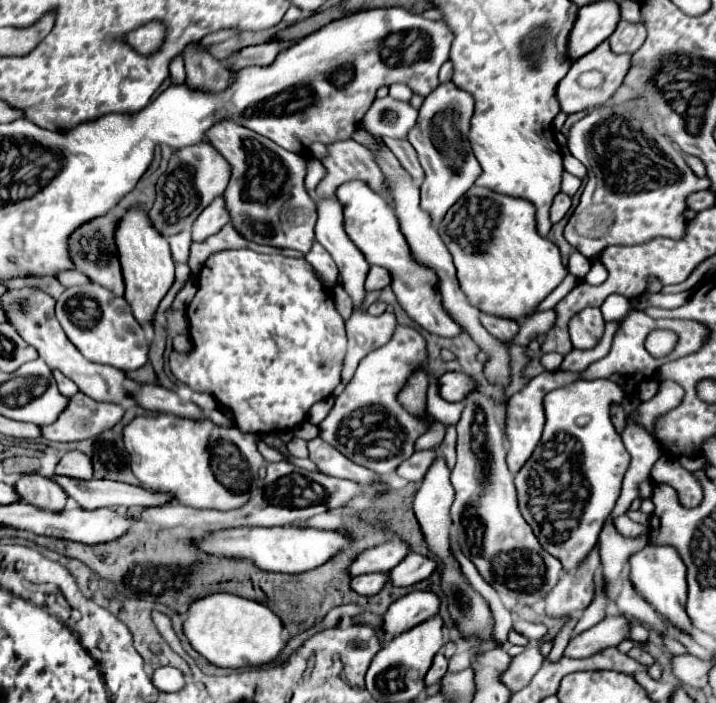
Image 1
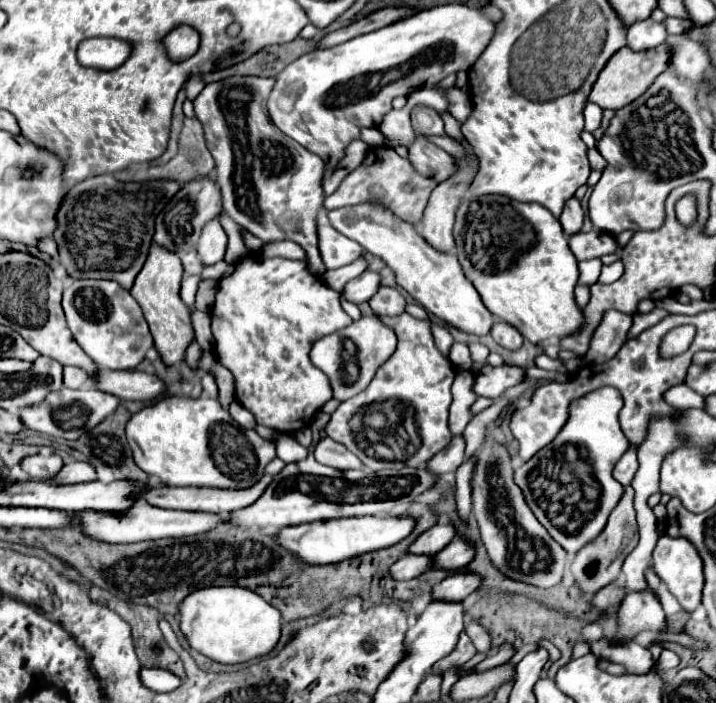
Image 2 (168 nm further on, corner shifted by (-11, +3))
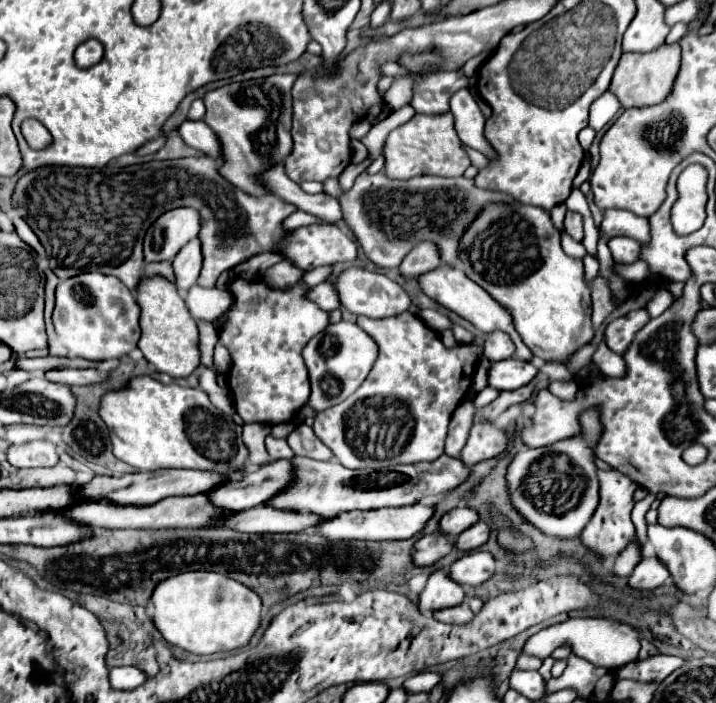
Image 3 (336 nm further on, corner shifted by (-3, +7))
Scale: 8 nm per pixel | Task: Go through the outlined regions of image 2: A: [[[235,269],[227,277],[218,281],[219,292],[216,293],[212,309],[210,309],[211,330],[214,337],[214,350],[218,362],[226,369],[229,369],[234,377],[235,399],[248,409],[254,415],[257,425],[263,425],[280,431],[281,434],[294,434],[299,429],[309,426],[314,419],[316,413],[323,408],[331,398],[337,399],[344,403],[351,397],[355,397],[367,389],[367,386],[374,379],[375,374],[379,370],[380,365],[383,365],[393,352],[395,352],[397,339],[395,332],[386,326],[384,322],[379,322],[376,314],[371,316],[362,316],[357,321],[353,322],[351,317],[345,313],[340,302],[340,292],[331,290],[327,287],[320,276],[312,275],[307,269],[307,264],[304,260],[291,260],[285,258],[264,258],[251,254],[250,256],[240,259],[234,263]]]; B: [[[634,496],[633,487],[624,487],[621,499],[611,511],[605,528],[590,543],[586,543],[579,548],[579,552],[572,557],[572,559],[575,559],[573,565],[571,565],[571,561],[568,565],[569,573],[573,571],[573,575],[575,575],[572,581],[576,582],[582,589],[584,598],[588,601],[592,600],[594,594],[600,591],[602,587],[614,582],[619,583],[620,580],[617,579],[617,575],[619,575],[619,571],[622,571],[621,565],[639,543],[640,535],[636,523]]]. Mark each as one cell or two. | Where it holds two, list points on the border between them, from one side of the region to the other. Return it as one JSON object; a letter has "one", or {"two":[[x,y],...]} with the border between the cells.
{"A":{"two":[[353,322],[322,336],[312,345],[308,352],[310,361],[326,376],[332,397]]},"B":"one"}

